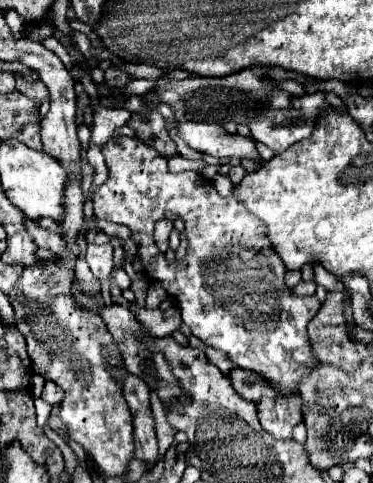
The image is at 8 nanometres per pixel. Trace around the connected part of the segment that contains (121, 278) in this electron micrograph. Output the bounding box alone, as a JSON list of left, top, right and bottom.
[110,267,130,289]

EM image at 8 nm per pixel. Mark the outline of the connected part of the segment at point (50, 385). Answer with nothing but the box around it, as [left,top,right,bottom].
[42,380,64,405]

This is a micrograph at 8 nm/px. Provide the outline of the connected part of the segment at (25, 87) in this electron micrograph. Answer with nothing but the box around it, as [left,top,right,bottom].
[16,81,50,101]

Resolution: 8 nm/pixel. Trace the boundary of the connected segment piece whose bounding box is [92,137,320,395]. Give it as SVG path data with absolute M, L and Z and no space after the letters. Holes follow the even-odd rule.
M112 137L102 147L102 153L106 157L108 179L92 197L94 217L132 229L132 239L138 243L138 257L144 261L146 277L158 281L170 295L174 295L182 321L190 327L192 335L206 345L224 351L234 367L256 373L274 391L282 395L294 393L298 383L310 375L316 365L306 325L320 309L320 303L316 297L296 297L284 285L286 269L280 265L280 259L272 253L272 249L268 249L264 237L260 237L260 221L256 221L256 217L252 217L234 197L220 197L212 181L204 179L200 173L170 173L166 159L136 137ZM164 217L172 221L182 217L186 223L190 247L184 261L168 263L164 253L160 253L154 245L154 223Z

